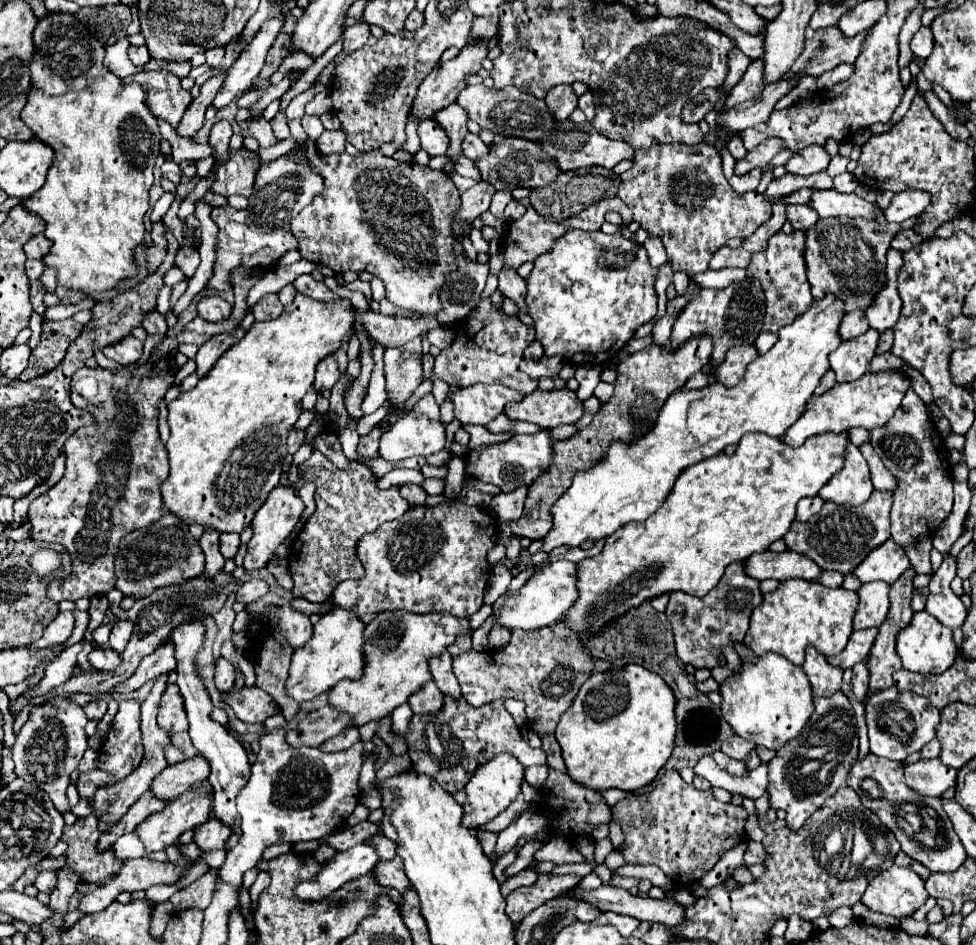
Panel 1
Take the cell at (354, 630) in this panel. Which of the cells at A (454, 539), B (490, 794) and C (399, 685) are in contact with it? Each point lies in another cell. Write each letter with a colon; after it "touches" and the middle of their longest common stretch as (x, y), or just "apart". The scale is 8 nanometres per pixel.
A: touches (347, 609)
B: apart
C: touches (362, 666)

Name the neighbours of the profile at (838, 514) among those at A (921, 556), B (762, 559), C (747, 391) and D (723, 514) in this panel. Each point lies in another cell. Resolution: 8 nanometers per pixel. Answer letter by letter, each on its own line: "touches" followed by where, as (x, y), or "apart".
A: apart
B: touches (805, 556)
C: apart
D: touches (788, 529)

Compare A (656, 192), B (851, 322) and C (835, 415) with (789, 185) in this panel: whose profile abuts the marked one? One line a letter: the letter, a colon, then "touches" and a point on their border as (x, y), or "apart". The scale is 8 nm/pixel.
A: touches (768, 198)
B: apart
C: apart

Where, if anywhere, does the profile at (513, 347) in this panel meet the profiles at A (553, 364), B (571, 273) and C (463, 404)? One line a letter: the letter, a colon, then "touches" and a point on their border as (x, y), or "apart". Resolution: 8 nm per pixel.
A: touches (524, 372)
B: touches (534, 332)
C: touches (494, 383)

